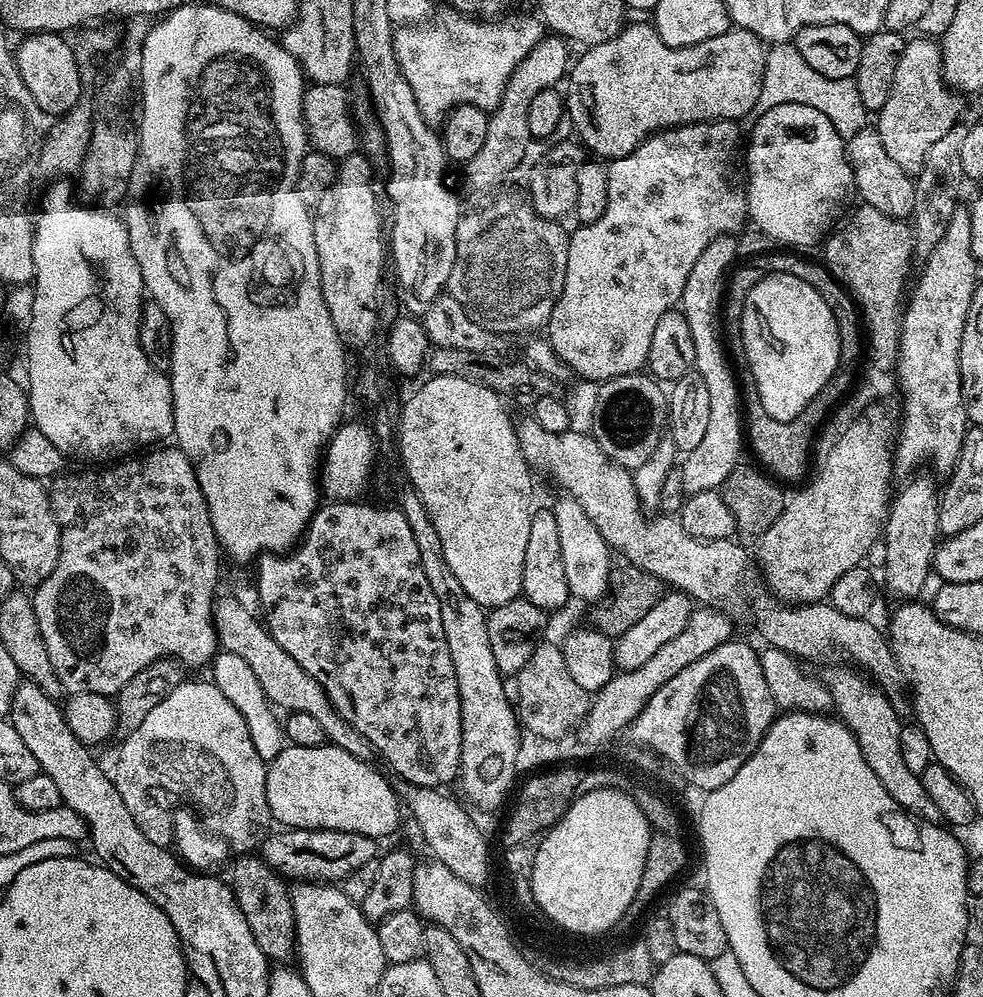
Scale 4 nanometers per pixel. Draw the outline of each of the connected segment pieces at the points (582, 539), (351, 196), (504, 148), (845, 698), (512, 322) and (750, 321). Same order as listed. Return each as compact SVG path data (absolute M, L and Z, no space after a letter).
M567 494L561 495L559 498L561 500L557 504L553 503L551 509L554 519L558 521L558 543L562 546L562 567L566 570L569 593L575 599L577 596L580 600L599 602L610 591L610 567L608 568L608 563L611 562L613 553L609 549L608 543L602 538L602 534L598 534L598 526L594 526L594 522L586 514L586 510L582 510L582 506L578 506L575 498Z
M353 154L344 157L339 161L336 180L330 186L330 190L326 190L322 194L322 198L314 205L314 215L312 217L312 225L314 226L314 250L318 250L318 266L320 267L320 289L322 290L322 298L326 302L326 306L330 310L330 318L334 322L334 330L338 330L338 338L344 344L345 349L364 348L376 336L376 295L380 292L380 279L384 276L384 264L386 268L386 220L380 217L380 200L376 197L376 188L372 185L372 175L374 169L363 154Z
M555 34L545 35L522 58L522 62L516 67L514 75L508 79L506 90L500 99L500 105L491 109L488 118L488 133L486 143L482 150L474 154L463 165L464 180L472 188L492 188L499 180L504 180L519 165L523 165L527 144L533 141L530 134L530 125L526 123L526 110L530 110L531 100L547 88L556 88L565 79L570 68L570 56L568 60L569 45L561 37Z
M840 667L844 668L836 668L826 677L828 693L832 696L839 719L854 734L870 770L874 770L878 782L886 786L886 794L890 794L890 798L894 798L894 802L898 802L898 806L904 811L919 816L921 820L928 820L931 824L941 823L938 806L930 802L926 786L922 786L920 778L914 774L914 770L906 767L902 758L902 749L898 742L902 717L896 713L895 706L884 697L885 689L877 686L863 671L855 667Z
M512 192L509 196L500 196L493 204L488 204L485 208L480 208L477 212L465 211L461 215L458 222L458 234L456 235L456 257L454 258L454 270L450 270L450 278L446 289L447 295L450 295L459 302L466 310L466 314L470 314L470 318L474 318L474 322L478 322L478 326L482 326L487 332L494 332L501 337L516 336L519 332L532 332L528 334L536 334L536 332L547 325L550 314L554 310L554 306L558 302L558 298L562 294L562 286L566 282L566 254L568 253L569 233L564 232L563 223L555 220L548 220L544 216L536 213L536 207L533 206L531 199L527 195Z
M768 272L757 279L756 285L746 294L740 315L740 340L744 344L748 369L754 374L757 401L764 407L766 414L778 422L790 422L790 418L798 418L798 414L802 414L808 403L815 400L818 390L830 382L842 364L840 327L836 325L830 306L826 306L826 298L822 298L822 294L818 294L810 282L802 282L802 278L794 274Z

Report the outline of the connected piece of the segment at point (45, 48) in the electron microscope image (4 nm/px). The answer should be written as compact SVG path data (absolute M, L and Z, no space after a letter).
M34 32L23 37L24 40L14 48L16 66L20 71L26 90L34 98L37 109L42 113L49 112L52 118L61 117L76 106L80 96L80 77L82 72L73 53L73 45L58 32Z

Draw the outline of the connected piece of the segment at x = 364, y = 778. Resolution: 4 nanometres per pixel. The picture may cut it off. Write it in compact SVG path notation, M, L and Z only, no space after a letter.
M325 742L318 746L285 746L278 754L278 758L274 758L267 765L268 777L266 778L266 802L272 811L273 821L277 825L283 826L285 829L294 828L321 828L322 830L336 831L354 831L356 834L364 834L375 838L388 836L400 824L400 812L402 813L402 804L398 799L398 792L388 785L388 780L367 760L360 760L354 754L350 754L346 750L342 750L338 745Z

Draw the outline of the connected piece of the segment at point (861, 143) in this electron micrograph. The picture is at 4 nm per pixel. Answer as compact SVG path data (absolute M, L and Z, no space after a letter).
M867 126L859 130L846 140L848 161L852 164L852 182L855 191L860 191L860 196L867 207L874 210L882 210L882 214L897 218L911 217L914 210L914 194L916 182L909 176L894 158L890 158L886 146L882 146L882 138L874 126Z

